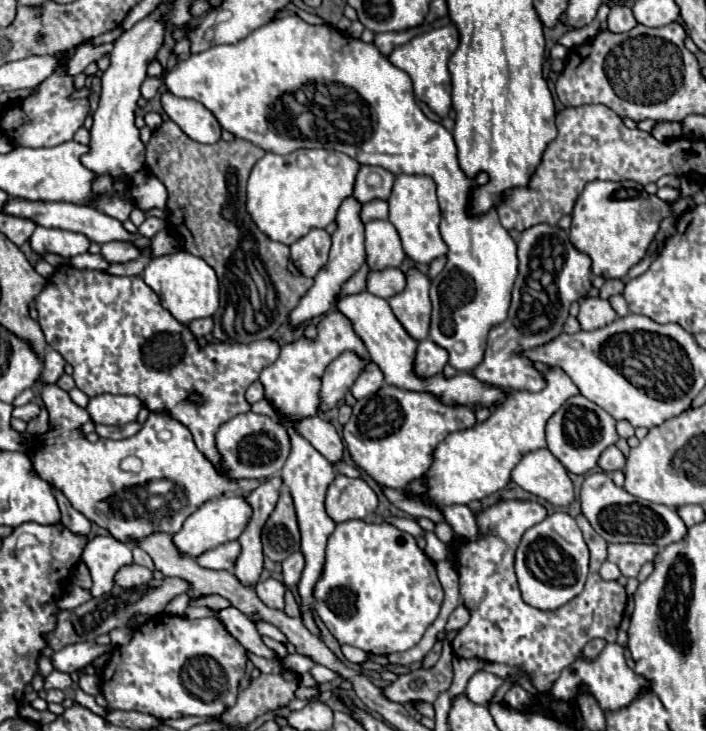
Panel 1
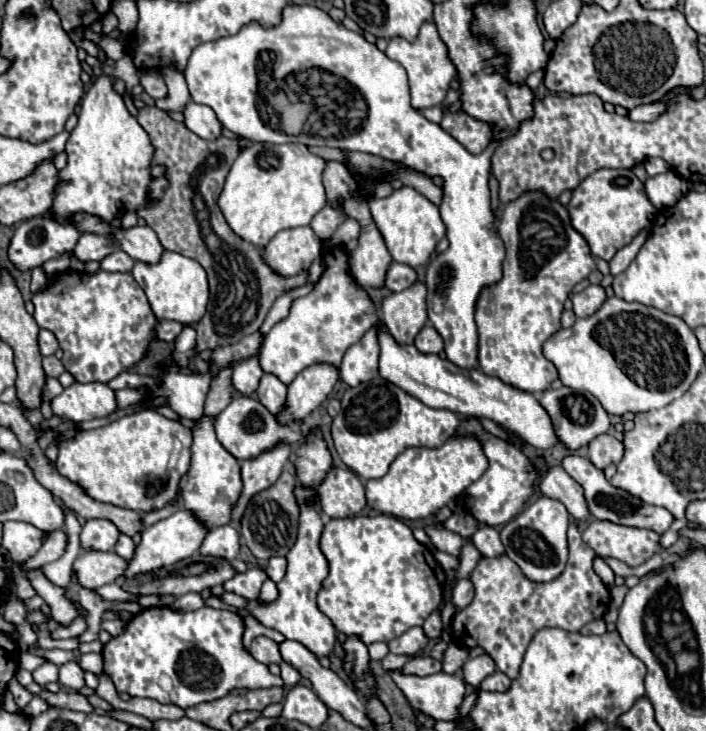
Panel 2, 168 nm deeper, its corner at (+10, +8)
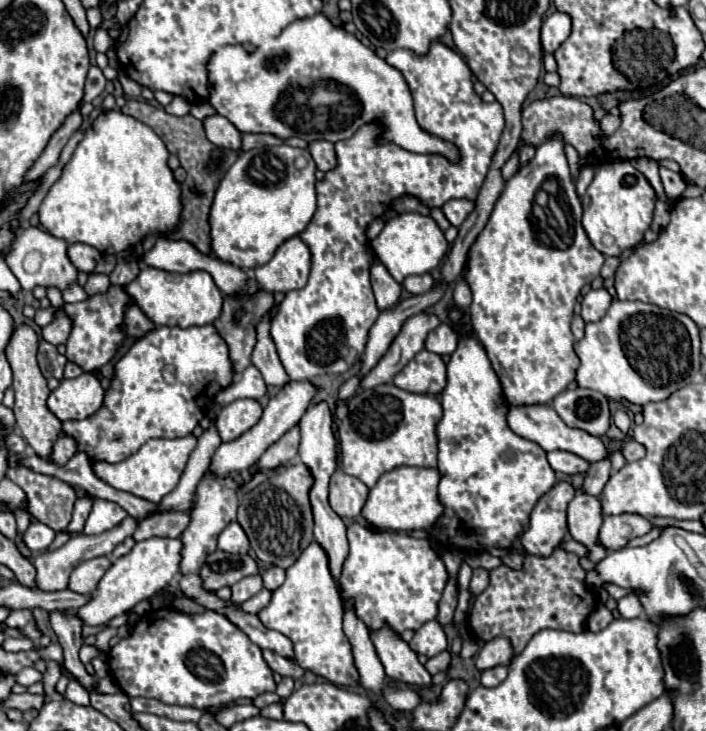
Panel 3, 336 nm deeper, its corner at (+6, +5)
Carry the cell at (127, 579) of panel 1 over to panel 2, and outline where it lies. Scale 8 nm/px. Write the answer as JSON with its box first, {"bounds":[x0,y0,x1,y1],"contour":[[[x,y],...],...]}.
{"bounds":[73,550,127,588],"contour":[[[89,550],[73,562],[73,572],[77,576],[79,586],[83,588],[99,588],[103,584],[115,582],[119,576],[125,572],[127,560],[117,556],[115,552],[99,552],[99,550]]]}

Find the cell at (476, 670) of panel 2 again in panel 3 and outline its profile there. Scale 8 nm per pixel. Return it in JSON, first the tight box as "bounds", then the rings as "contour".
{"bounds":[475,639,513,671],"contour":[[[493,639],[481,647],[481,651],[475,659],[475,667],[479,671],[487,671],[497,665],[509,665],[511,655],[513,655],[513,651],[511,651],[511,643],[507,639]]]}

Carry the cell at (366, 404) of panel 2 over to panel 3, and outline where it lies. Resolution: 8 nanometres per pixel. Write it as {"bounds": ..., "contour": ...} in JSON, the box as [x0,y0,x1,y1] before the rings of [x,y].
{"bounds":[339,383,443,487],"contour":[[[393,383],[359,389],[349,399],[349,417],[339,423],[343,471],[373,487],[385,471],[399,465],[437,467],[437,423],[441,415],[443,407],[433,395],[415,395]]]}

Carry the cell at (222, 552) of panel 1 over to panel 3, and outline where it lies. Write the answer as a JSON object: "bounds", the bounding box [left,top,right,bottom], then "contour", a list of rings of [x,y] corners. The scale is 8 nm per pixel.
{"bounds":[217,521,249,553],"contour":[[[237,521],[229,523],[221,531],[219,541],[217,541],[217,549],[229,551],[229,553],[247,553],[249,551],[249,539]]]}

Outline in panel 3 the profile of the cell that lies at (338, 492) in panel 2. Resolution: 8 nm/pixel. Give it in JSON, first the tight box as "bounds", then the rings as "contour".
{"bounds":[329,469,367,517],"contour":[[[337,469],[329,485],[329,505],[339,517],[357,517],[367,501],[367,485]]]}

